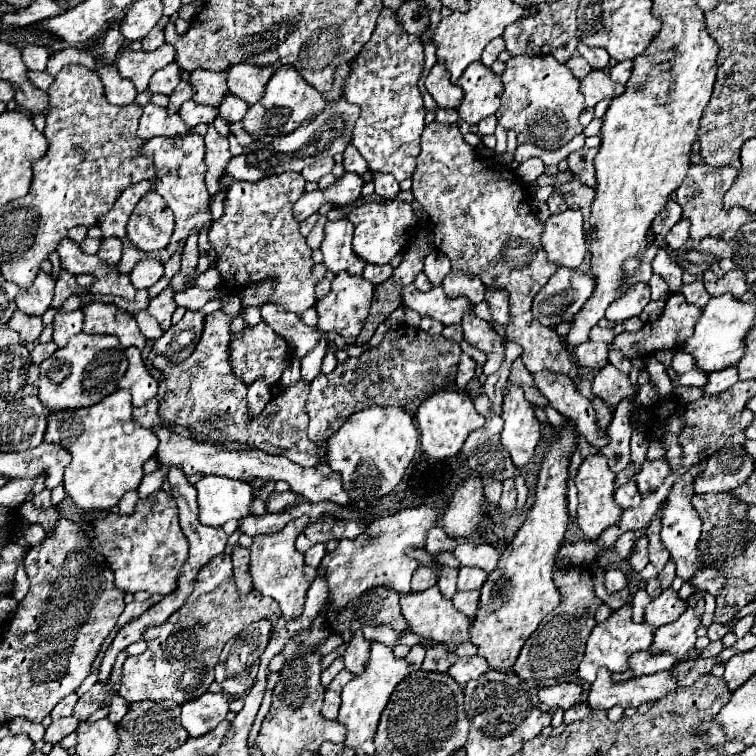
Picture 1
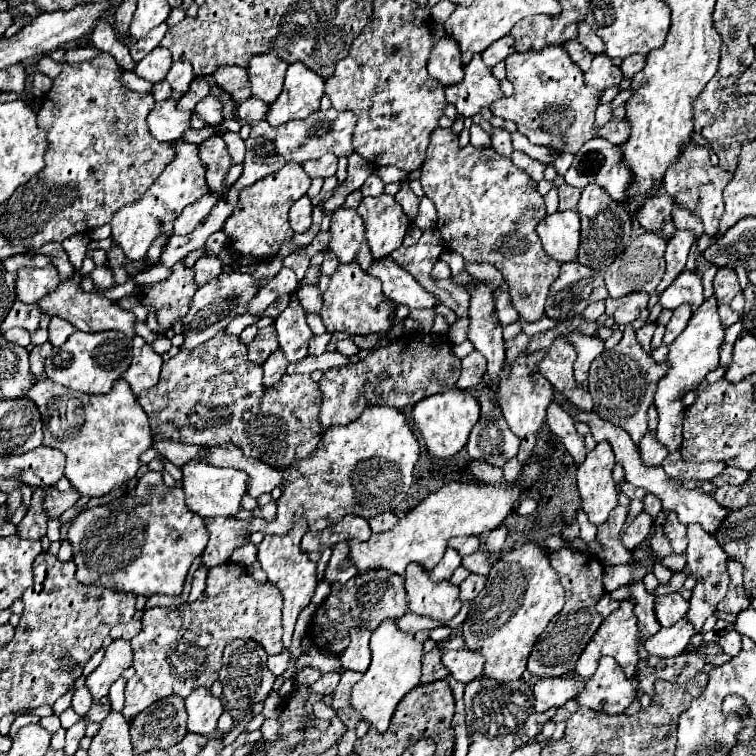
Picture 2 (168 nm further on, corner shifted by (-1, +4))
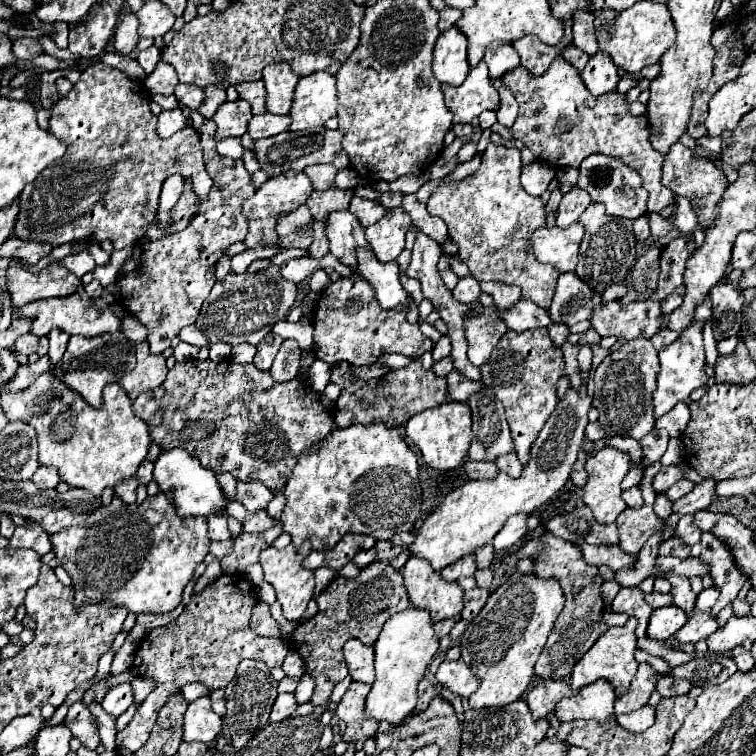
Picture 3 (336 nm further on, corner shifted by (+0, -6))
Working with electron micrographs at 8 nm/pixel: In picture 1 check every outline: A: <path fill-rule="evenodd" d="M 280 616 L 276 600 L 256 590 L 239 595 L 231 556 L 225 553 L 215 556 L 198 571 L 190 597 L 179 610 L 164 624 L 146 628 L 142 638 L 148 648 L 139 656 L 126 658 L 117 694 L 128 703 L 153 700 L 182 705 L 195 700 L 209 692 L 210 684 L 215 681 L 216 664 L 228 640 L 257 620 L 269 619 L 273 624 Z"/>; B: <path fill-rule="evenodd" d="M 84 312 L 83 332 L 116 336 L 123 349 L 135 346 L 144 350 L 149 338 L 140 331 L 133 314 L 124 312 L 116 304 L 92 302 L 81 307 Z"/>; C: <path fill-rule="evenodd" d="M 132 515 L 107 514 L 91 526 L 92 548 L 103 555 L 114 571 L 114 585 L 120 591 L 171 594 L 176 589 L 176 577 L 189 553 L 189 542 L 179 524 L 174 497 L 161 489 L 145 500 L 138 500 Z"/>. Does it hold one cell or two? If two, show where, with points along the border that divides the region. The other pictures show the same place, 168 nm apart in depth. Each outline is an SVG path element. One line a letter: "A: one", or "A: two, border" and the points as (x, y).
A: one
B: one
C: one

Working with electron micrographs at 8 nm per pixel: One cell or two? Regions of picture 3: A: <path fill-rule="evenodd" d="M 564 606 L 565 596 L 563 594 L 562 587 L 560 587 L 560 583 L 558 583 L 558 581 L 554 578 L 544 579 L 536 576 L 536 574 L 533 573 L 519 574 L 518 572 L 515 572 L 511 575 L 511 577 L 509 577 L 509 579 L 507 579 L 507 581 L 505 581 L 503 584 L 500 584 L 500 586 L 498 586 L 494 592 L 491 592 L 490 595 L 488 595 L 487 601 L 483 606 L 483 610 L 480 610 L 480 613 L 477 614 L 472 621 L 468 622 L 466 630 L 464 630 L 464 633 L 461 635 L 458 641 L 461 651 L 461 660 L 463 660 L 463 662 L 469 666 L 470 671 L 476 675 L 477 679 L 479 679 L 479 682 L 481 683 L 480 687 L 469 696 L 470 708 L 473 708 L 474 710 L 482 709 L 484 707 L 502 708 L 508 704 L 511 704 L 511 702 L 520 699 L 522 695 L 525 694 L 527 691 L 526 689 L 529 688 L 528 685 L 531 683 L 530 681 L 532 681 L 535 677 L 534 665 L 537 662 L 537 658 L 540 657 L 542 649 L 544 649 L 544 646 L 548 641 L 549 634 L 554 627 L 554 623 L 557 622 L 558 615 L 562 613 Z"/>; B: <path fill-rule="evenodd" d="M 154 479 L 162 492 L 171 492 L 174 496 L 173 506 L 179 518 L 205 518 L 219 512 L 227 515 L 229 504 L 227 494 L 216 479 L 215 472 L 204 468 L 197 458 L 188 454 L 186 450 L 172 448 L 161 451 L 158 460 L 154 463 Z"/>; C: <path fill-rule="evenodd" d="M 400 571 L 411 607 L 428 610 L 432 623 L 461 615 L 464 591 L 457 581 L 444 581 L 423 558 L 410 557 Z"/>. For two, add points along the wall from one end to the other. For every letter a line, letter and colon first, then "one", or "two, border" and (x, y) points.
A: one
B: one
C: one

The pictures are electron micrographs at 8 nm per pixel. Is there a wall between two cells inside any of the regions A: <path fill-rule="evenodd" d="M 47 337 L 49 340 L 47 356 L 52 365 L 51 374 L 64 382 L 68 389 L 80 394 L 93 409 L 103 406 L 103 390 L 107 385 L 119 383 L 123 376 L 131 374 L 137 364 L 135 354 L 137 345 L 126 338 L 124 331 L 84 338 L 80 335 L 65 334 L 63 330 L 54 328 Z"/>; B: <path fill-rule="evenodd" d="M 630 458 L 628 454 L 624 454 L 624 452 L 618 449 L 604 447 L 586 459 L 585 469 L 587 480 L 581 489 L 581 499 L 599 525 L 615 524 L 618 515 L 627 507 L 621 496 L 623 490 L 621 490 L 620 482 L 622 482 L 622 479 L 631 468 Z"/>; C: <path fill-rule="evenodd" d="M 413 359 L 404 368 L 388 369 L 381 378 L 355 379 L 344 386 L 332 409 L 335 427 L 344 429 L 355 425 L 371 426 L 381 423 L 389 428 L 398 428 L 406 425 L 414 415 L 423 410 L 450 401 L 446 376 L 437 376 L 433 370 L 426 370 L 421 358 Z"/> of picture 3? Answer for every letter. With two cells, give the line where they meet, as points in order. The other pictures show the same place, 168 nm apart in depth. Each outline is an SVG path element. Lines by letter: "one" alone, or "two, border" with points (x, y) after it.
A: two, border (70, 335), (63, 354), (52, 365)
B: one
C: one

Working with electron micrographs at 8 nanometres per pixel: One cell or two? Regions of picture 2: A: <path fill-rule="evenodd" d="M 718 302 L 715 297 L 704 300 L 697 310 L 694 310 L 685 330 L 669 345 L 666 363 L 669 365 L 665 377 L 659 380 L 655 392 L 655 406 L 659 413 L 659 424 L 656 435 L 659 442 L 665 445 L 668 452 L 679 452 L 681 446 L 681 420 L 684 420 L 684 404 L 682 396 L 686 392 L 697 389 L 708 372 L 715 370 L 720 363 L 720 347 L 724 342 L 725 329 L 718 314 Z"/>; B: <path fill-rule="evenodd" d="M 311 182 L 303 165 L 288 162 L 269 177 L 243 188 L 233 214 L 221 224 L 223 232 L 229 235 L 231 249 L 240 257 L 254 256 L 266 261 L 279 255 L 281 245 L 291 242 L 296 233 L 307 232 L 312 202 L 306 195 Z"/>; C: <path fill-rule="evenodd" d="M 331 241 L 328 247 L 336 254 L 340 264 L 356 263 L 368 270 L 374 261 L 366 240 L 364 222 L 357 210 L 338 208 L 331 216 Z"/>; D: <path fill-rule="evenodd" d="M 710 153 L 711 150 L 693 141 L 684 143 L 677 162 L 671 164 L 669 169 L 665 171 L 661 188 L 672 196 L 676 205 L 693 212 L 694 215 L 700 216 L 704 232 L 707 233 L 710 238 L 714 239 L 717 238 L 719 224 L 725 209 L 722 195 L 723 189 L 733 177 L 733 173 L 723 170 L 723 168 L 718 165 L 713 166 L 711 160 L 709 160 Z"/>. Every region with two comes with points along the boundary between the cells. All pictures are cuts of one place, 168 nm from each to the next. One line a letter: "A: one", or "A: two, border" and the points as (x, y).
A: one
B: two, border (305, 195), (299, 197), (287, 212), (288, 224), (296, 232)
C: one
D: one

